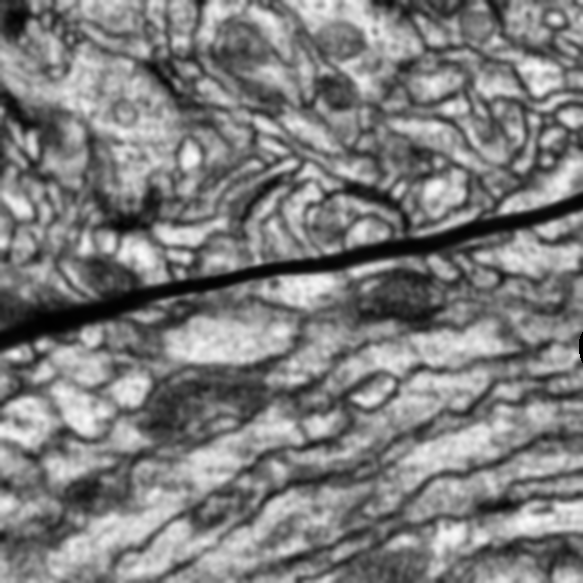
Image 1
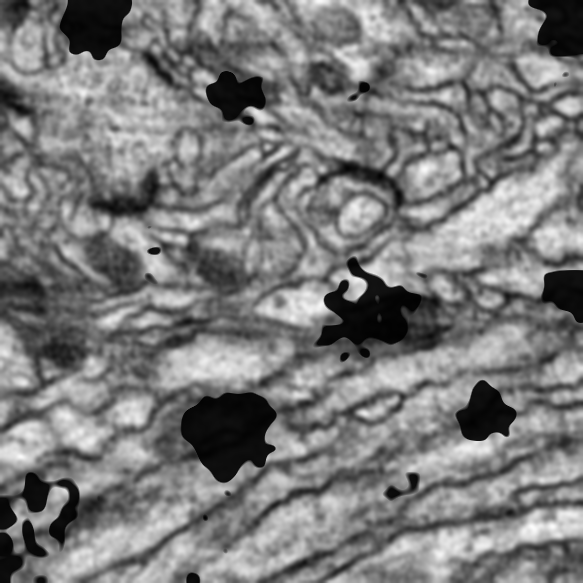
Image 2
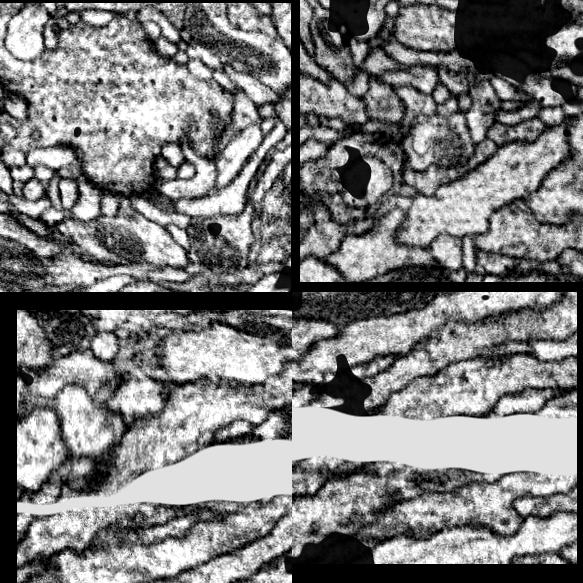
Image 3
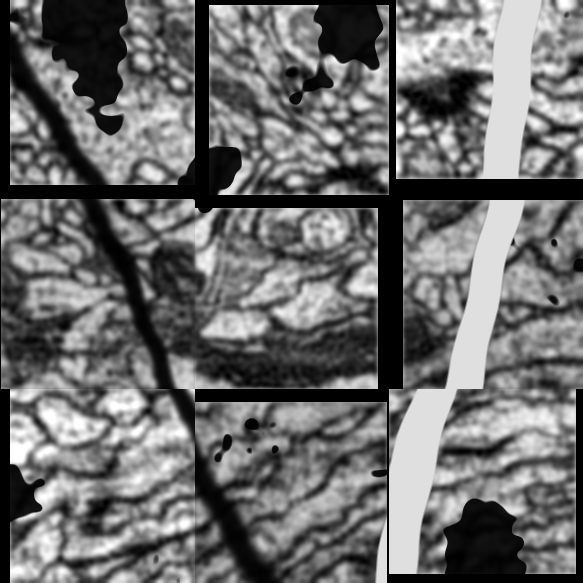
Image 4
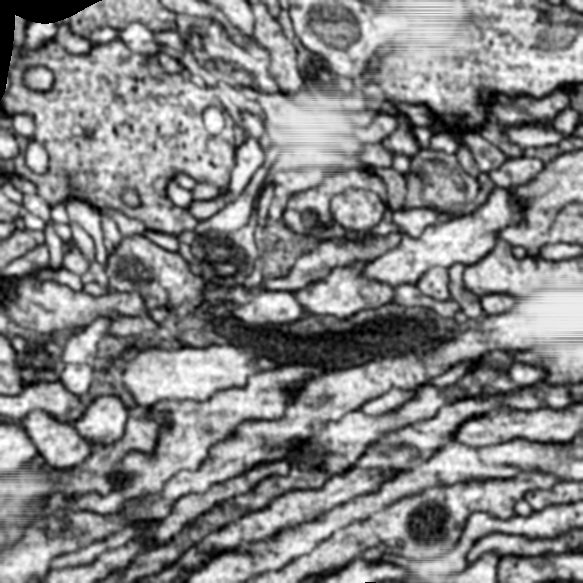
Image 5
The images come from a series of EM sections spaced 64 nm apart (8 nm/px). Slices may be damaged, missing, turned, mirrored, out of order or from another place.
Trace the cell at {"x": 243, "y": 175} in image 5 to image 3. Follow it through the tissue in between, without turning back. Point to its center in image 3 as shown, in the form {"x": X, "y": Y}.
{"x": 233, "y": 158}

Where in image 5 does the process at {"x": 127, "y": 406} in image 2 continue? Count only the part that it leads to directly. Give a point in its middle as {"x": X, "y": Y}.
{"x": 105, "y": 421}

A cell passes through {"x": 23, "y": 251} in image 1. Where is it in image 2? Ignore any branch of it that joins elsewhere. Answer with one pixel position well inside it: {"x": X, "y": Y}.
{"x": 2, "y": 249}

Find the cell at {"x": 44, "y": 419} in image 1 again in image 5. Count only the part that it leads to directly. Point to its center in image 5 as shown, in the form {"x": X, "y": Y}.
{"x": 4, "y": 449}

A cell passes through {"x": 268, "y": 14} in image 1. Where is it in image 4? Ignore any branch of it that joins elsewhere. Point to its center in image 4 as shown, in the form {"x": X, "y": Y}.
{"x": 231, "y": 22}

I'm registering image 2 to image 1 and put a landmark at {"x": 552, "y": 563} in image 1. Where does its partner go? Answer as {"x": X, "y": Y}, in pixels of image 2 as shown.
{"x": 554, "y": 569}

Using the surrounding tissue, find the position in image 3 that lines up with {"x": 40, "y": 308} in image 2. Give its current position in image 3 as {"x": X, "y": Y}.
{"x": 38, "y": 274}

